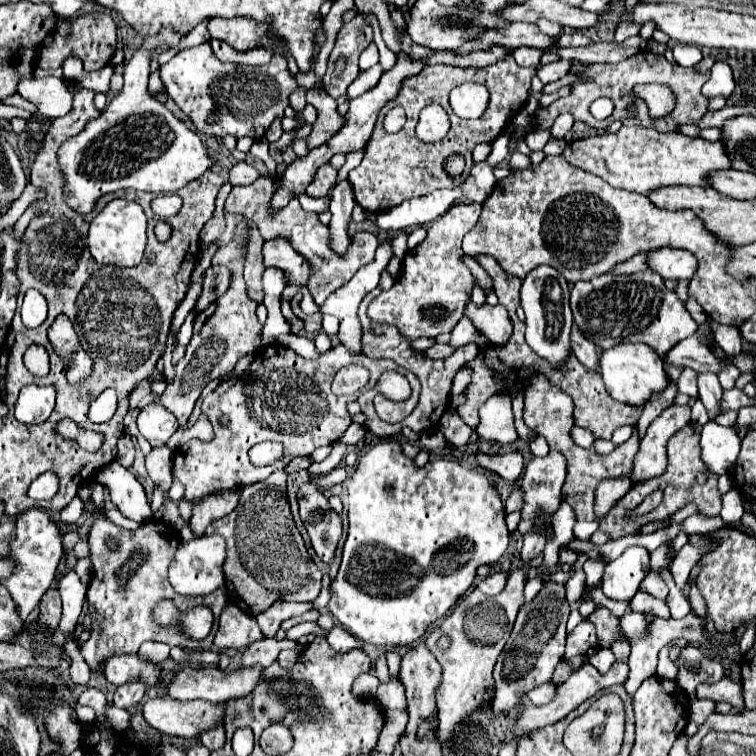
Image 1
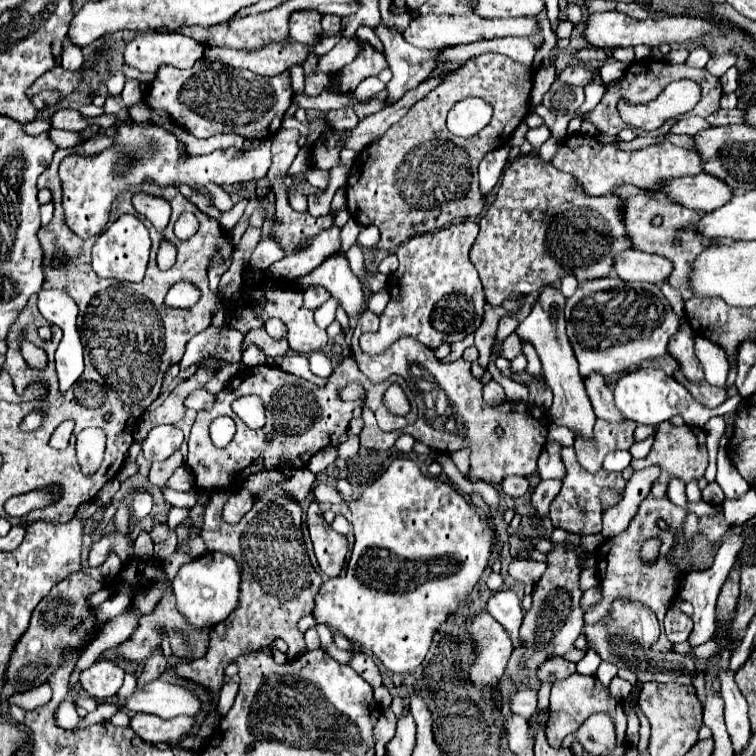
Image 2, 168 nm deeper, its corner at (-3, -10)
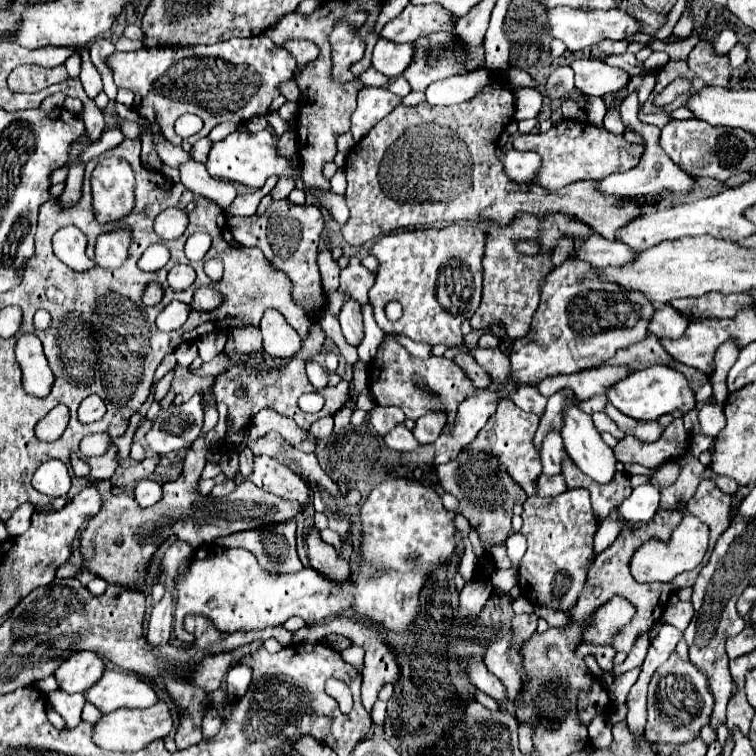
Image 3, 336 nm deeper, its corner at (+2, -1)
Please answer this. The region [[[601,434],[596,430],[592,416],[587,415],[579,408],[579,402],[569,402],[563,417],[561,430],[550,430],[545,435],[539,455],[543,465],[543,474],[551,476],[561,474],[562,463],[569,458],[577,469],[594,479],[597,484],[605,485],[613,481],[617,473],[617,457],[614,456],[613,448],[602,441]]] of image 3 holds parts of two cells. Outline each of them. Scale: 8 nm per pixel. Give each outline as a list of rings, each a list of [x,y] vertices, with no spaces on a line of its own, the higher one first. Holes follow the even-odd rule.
[[[569,402],[563,417],[563,426],[561,427],[561,439],[563,439],[567,458],[571,460],[577,469],[588,475],[588,478],[594,479],[597,484],[605,485],[613,481],[617,473],[617,457],[614,456],[613,448],[610,448],[602,441],[601,434],[596,430],[592,416],[587,415],[579,408],[579,402]]]
[[[550,430],[545,435],[539,455],[543,465],[543,474],[551,476],[561,474],[562,463],[567,459],[561,430]]]

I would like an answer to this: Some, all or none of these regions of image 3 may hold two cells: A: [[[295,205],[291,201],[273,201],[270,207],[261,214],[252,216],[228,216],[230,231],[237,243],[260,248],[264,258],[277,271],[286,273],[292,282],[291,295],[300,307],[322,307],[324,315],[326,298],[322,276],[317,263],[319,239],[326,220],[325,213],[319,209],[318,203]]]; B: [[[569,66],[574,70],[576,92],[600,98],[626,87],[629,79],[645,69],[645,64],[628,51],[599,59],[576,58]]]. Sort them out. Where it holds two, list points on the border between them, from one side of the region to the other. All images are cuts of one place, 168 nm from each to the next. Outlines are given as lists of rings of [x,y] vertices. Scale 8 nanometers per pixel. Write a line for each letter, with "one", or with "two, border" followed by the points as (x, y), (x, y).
A: one
B: two, border (602, 58), (607, 64), (622, 68), (629, 78)

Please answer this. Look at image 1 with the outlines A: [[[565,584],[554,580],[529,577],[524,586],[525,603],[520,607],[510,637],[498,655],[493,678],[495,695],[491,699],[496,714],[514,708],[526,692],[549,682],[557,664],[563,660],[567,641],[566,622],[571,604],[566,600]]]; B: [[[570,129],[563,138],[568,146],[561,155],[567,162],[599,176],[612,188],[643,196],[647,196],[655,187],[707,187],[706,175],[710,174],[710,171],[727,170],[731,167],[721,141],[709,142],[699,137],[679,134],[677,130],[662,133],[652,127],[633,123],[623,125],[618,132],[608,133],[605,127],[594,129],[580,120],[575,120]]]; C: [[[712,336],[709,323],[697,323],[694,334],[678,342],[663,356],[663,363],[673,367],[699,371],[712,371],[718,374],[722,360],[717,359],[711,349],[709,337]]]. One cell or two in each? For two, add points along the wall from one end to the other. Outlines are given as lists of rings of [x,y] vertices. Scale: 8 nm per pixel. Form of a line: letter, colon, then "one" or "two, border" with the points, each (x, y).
A: two, border (543, 579), (541, 588), (525, 603)
B: two, border (607, 133), (594, 133), (588, 137), (573, 139), (568, 144)
C: one

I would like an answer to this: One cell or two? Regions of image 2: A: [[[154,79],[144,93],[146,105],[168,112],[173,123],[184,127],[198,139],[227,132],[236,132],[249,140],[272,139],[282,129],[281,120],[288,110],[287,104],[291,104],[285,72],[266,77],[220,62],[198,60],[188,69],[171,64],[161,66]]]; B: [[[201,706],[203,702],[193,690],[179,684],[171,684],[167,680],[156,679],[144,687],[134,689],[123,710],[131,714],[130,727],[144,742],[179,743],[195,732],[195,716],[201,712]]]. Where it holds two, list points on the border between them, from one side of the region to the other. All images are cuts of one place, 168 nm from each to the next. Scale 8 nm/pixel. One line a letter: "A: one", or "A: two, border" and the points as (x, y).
A: one
B: two, border (131, 714), (134, 712), (145, 712), (158, 715), (164, 719), (182, 714), (194, 717)

